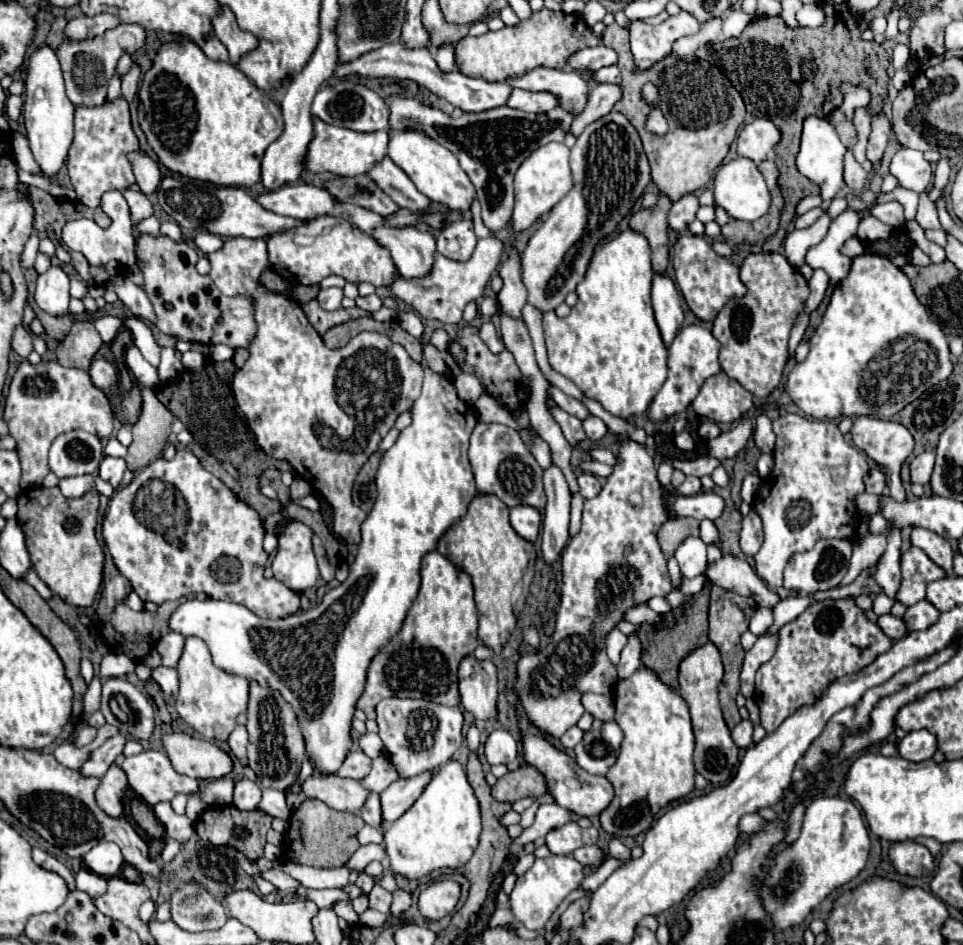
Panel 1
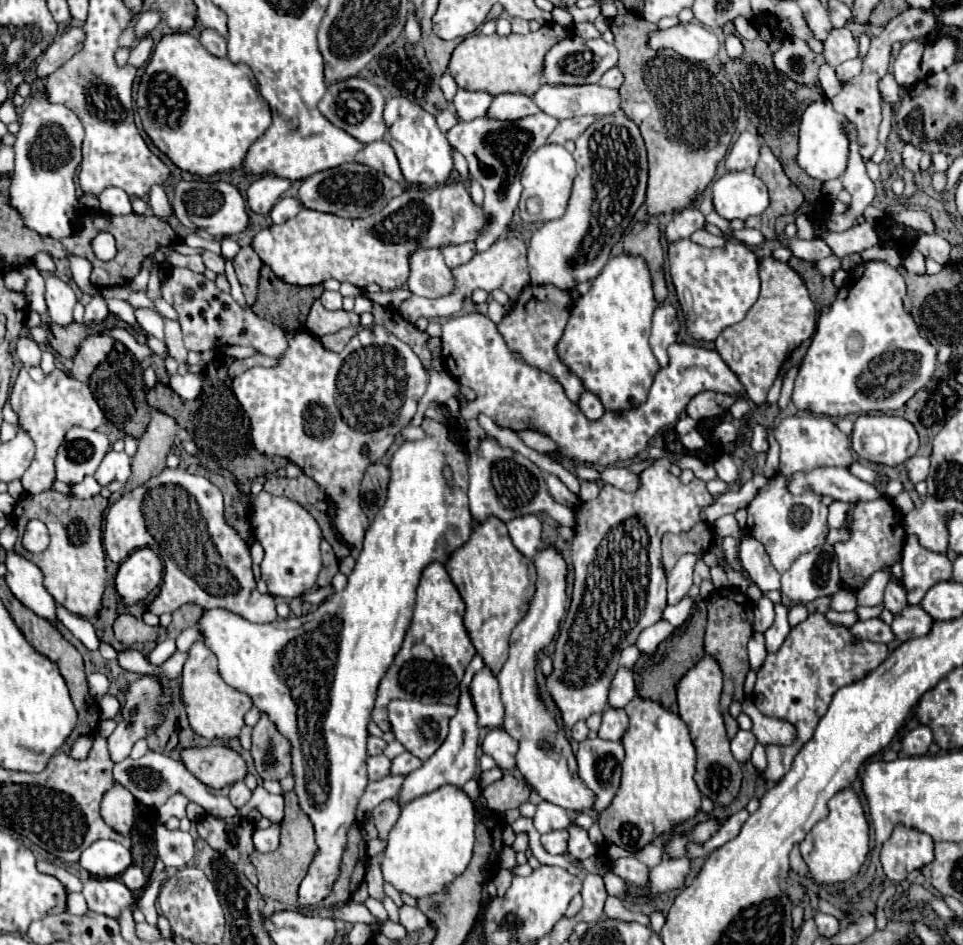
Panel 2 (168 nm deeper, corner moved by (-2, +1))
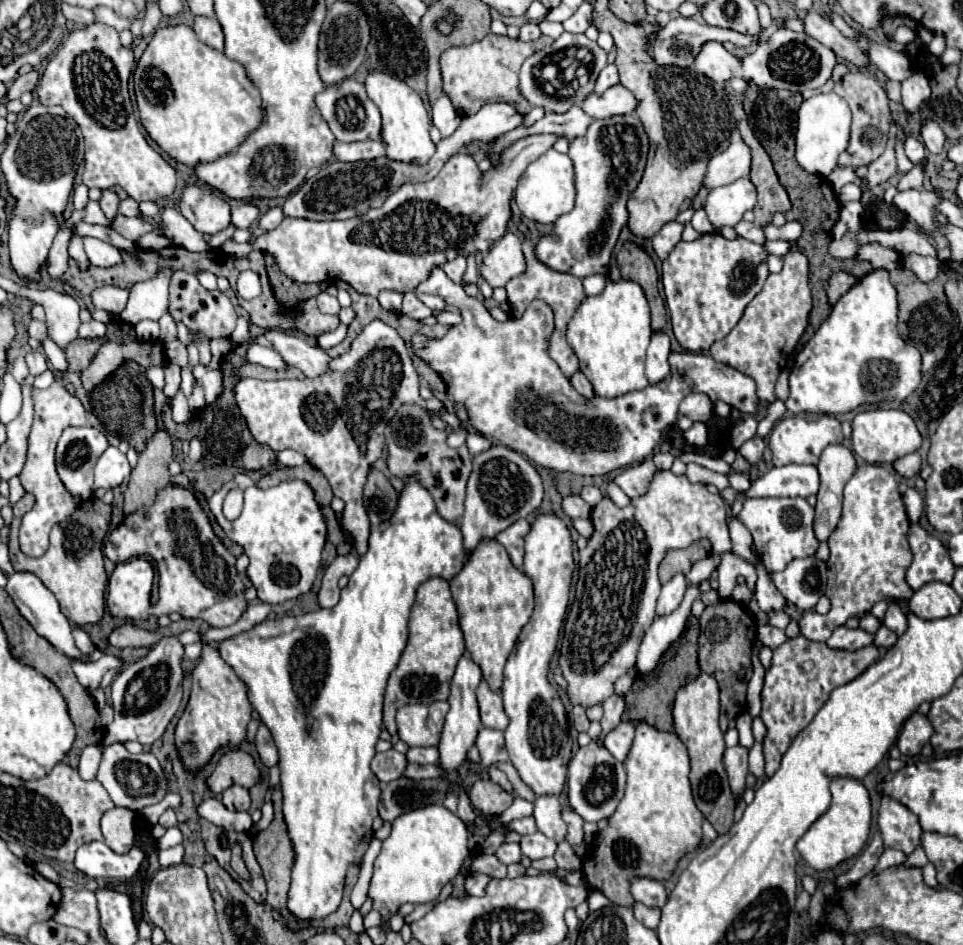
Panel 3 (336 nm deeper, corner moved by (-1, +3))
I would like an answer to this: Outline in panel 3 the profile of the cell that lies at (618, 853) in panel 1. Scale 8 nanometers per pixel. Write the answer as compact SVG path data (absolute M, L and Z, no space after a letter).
M634 878L632 880L632 896L650 908L662 908L668 902L668 894L662 886L662 882L650 880L650 878Z

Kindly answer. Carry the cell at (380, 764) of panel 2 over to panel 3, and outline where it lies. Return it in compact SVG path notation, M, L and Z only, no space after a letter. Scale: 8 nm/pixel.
M390 748L388 752L378 752L374 756L374 760L372 760L372 772L384 784L400 778L406 766L408 766L406 756L400 754L400 752L396 752L394 748Z

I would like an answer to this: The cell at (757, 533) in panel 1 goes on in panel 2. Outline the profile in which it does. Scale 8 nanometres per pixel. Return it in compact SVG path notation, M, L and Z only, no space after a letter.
M745 534L739 546L739 556L745 570L751 574L753 582L761 590L779 590L779 572L771 566L769 556L761 542L757 542L751 534Z

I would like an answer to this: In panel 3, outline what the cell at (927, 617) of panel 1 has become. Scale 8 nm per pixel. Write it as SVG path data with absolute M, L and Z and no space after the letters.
M880 626L878 632L874 634L874 646L878 646L878 648L892 648L892 644L896 640L898 640L898 636L892 630L888 630L886 626Z

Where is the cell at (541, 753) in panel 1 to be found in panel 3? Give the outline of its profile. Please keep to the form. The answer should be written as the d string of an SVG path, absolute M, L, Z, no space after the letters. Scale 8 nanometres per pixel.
M538 514L530 524L530 532L526 534L526 548L528 554L524 556L522 570L534 584L534 612L530 622L522 628L520 638L508 658L500 694L504 698L506 714L510 716L510 724L504 730L510 760L520 778L538 796L544 796L560 794L566 786L566 766L572 750L566 710L556 688L548 682L548 672L568 608L570 582L574 572L574 540L568 526L556 514Z

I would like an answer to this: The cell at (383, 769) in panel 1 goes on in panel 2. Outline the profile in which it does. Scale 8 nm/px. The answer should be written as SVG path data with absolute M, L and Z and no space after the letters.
M403 752L403 754L399 754L397 758L391 760L391 772L389 774L391 776L407 776L413 770L417 770L419 766L421 766L421 760L419 758L415 758L409 752Z

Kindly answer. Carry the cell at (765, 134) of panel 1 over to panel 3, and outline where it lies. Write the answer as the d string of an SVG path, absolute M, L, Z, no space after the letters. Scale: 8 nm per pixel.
M742 140L732 142L722 154L716 154L708 162L708 170L704 174L704 188L712 190L718 186L732 184L738 178L748 178L748 172L750 172L748 146Z

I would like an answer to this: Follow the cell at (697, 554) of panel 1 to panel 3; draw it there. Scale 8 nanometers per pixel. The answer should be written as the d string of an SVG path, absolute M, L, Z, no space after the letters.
M676 574L670 582L666 582L662 586L662 592L660 592L658 602L656 602L656 616L666 616L666 614L674 612L682 602L684 590L686 590L684 574Z

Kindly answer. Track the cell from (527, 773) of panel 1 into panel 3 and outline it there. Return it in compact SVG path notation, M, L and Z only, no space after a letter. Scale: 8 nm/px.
M476 780L468 792L472 806L482 816L498 816L512 804L512 794L504 792L492 780Z

